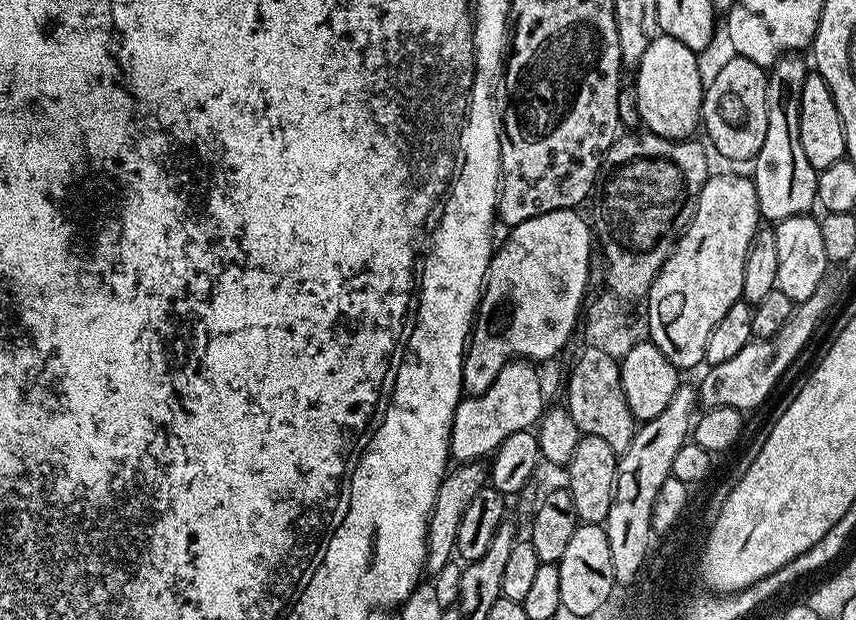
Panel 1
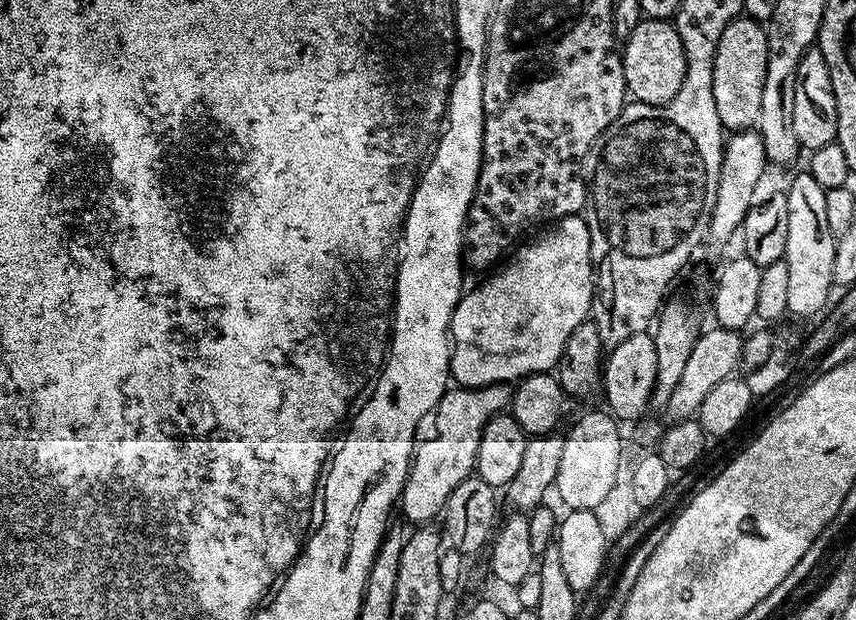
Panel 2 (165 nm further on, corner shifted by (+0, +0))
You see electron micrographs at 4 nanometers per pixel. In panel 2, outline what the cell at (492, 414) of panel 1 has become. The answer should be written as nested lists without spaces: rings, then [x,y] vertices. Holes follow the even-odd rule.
[[[507,383],[485,388],[456,386],[445,391],[444,397],[425,414],[416,427],[412,466],[398,501],[399,507],[404,507],[405,521],[413,520],[412,524],[416,526],[425,525],[443,513],[450,494],[475,473],[482,430],[493,416],[501,415],[511,405],[512,393],[513,389]]]

